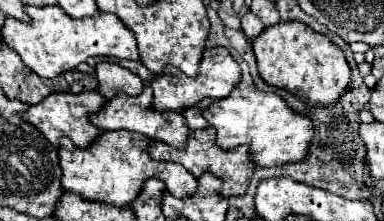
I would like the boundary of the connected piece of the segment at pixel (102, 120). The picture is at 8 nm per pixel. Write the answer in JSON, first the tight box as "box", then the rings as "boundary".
{"box":[90,85,190,149],"boundary":[[[146,85],[144,91],[136,97],[126,95],[126,93],[118,93],[114,99],[110,99],[106,103],[104,109],[100,109],[100,113],[92,115],[90,119],[96,127],[100,127],[104,131],[118,131],[118,129],[138,131],[138,133],[150,137],[152,141],[164,141],[164,143],[170,143],[170,147],[184,149],[188,143],[188,135],[190,135],[190,129],[186,127],[186,119],[182,119],[182,115],[178,115],[178,113],[154,111],[154,107],[150,103],[152,103],[152,87]]]}

